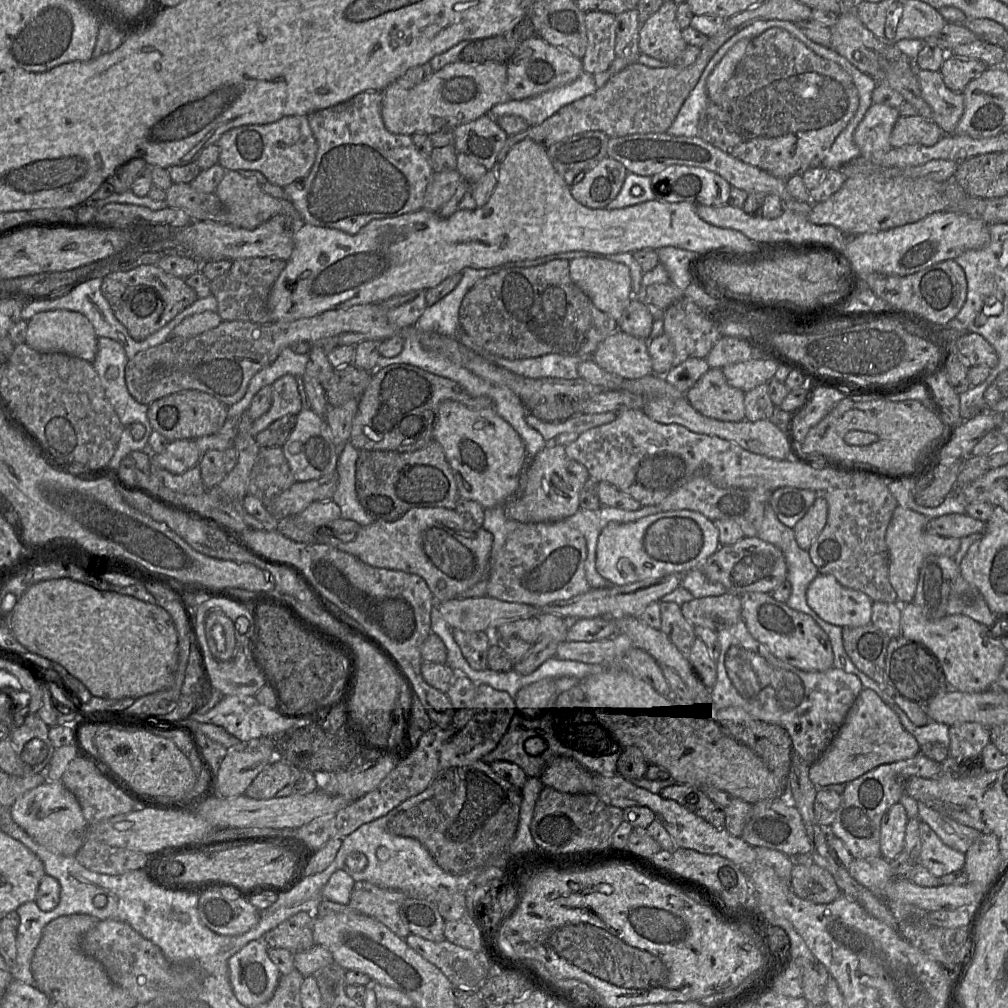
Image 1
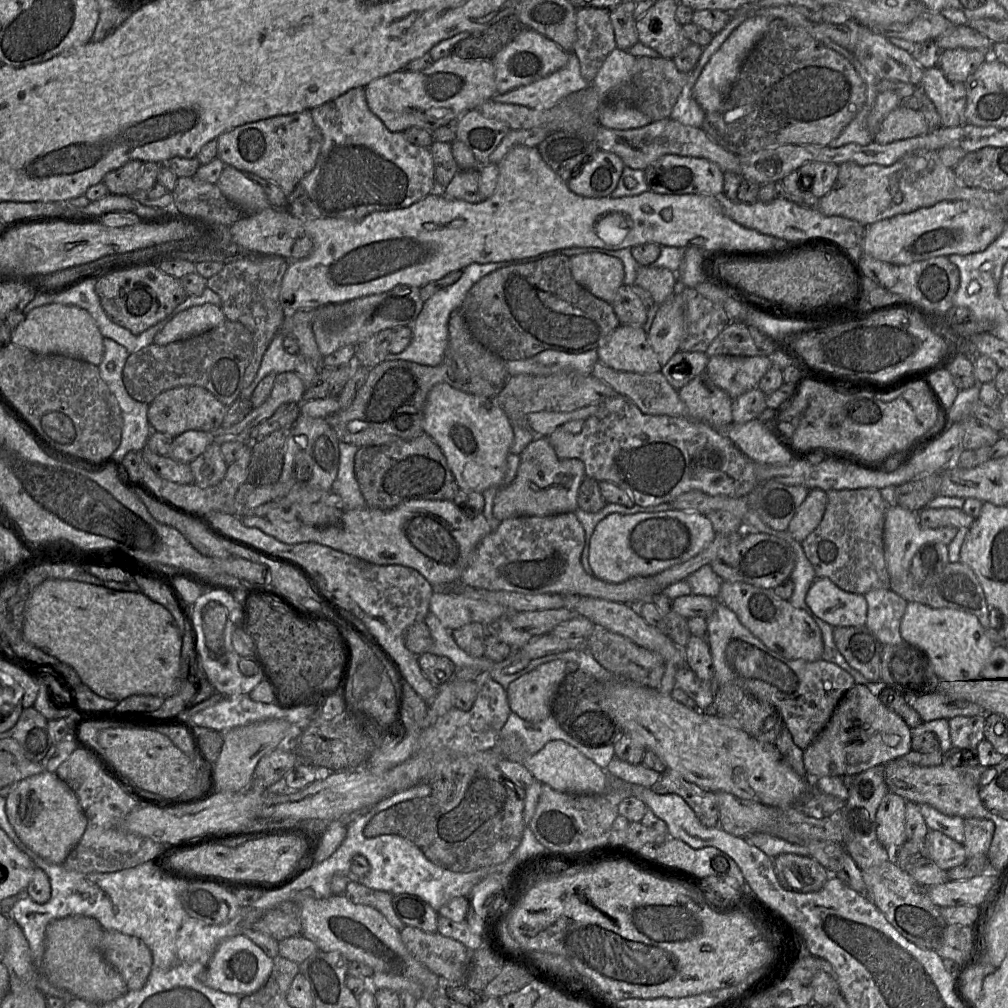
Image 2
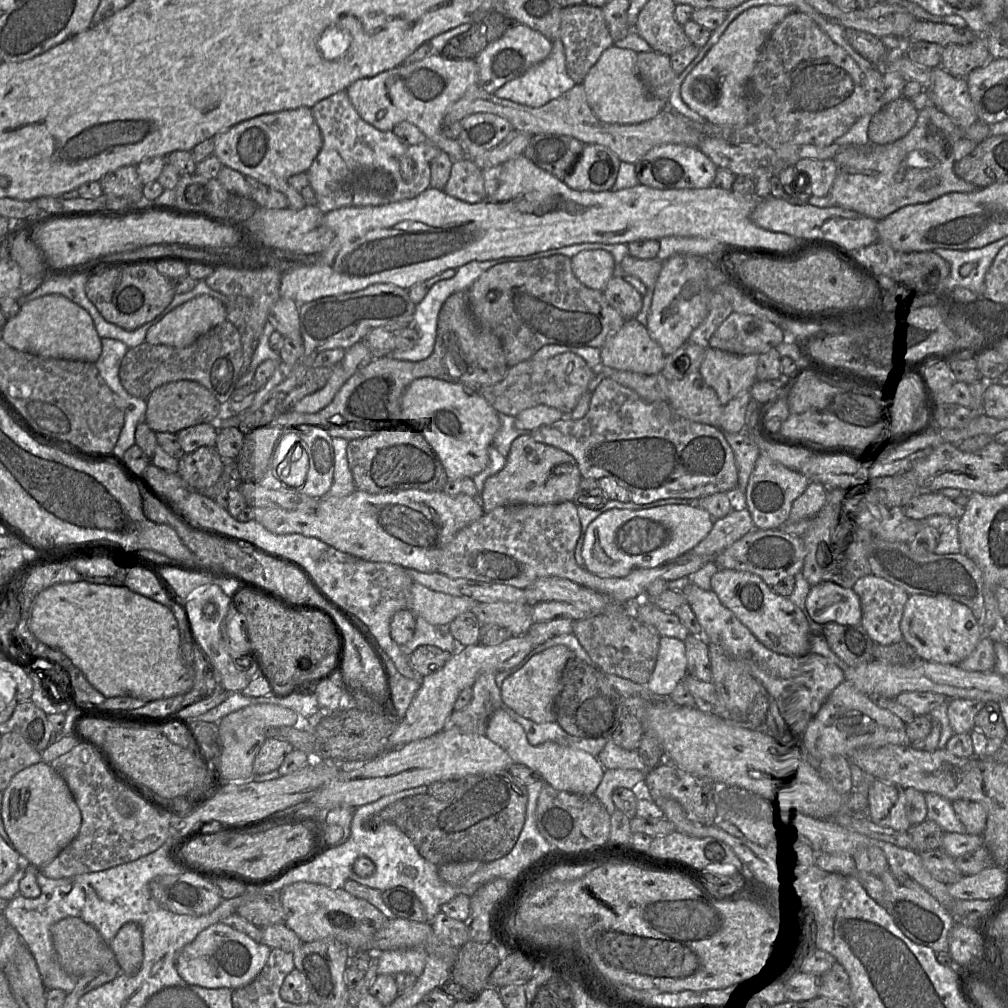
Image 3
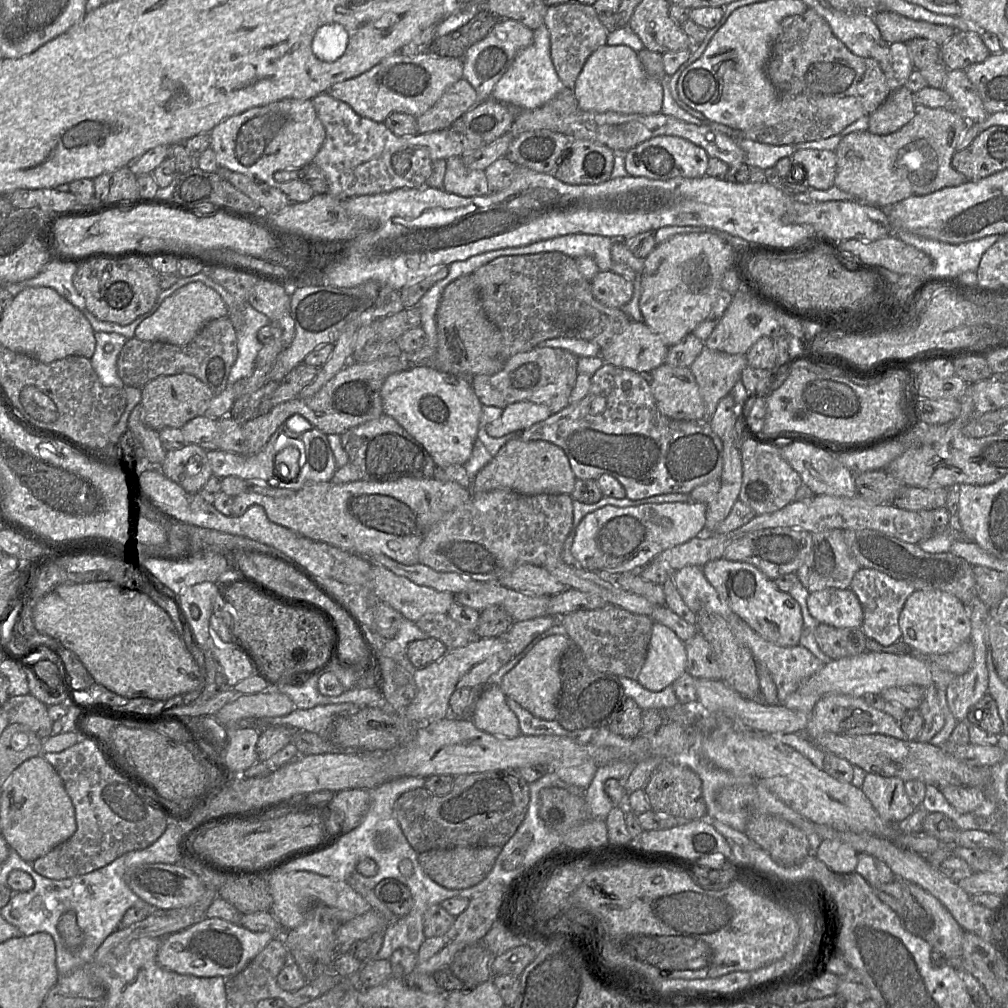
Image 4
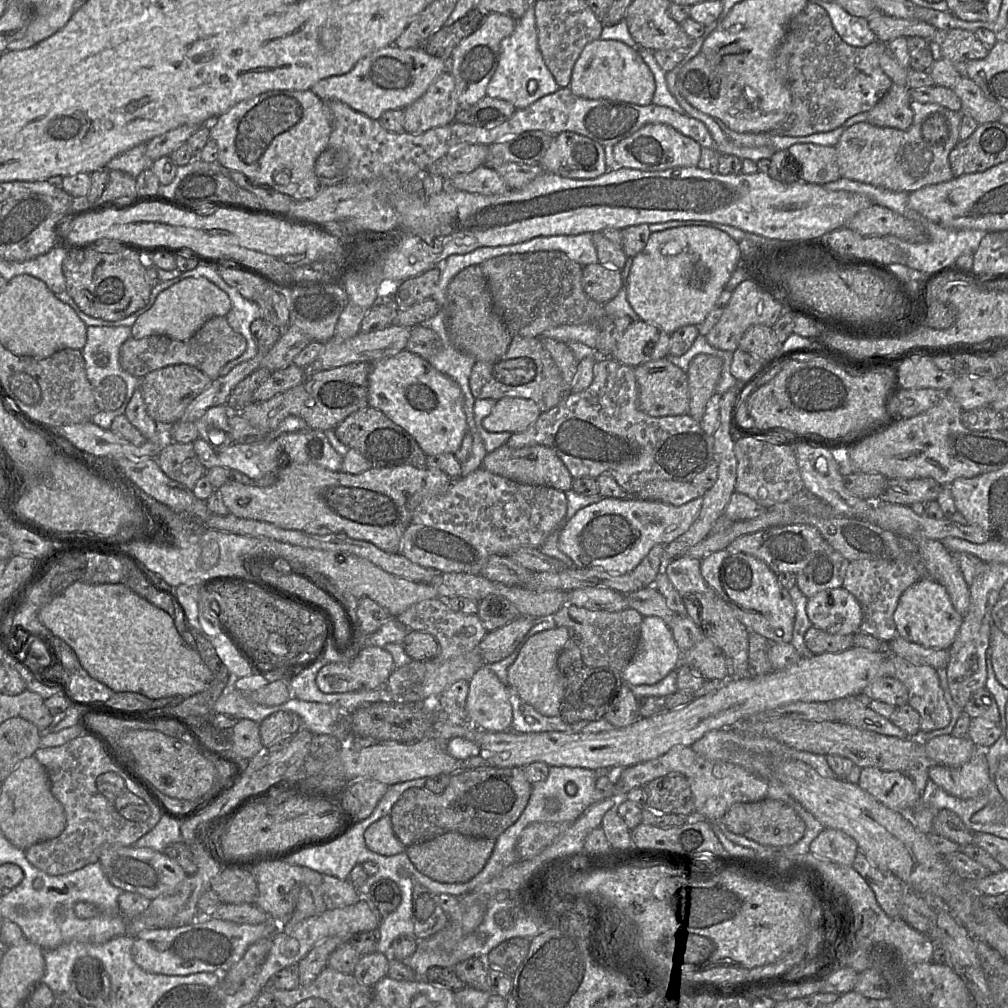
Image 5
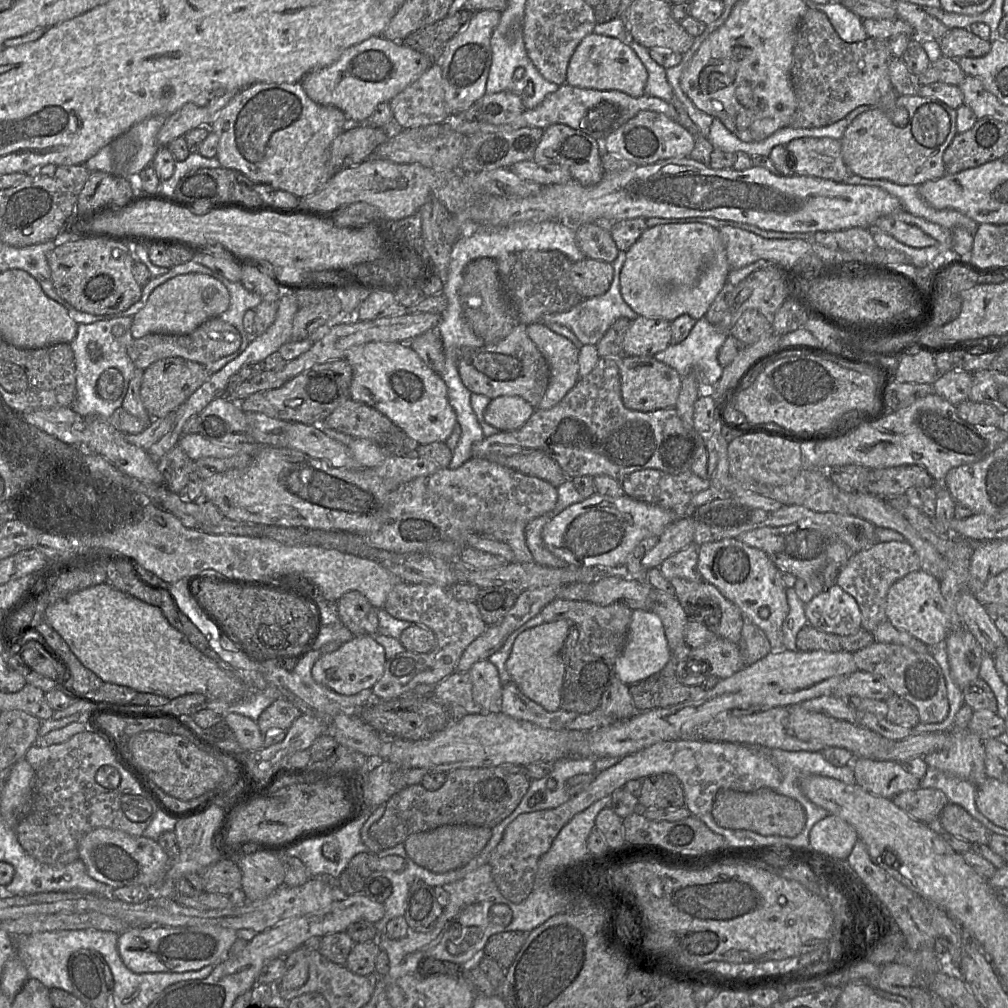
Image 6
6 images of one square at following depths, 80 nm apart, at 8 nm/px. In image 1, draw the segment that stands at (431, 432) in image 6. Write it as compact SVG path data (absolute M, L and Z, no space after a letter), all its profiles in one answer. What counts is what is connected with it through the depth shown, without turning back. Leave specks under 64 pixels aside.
M443 401L437 410L433 439L444 450L460 497L492 508L502 506L520 491L521 475L528 463L525 444L495 410L475 410L457 401Z

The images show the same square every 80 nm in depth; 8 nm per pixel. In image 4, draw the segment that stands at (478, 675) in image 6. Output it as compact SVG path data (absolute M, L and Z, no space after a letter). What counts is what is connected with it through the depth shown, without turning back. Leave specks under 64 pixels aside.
M499 685L483 686L472 708L474 725L489 734L515 738L521 735L518 718L507 704L507 696Z

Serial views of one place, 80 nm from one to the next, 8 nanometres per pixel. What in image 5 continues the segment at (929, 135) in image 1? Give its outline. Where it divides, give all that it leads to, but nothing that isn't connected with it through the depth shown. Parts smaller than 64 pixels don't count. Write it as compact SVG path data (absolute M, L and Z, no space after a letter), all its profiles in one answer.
M893 83L881 100L868 111L868 122L878 127L907 129L914 117L910 107L911 100L911 91L907 84Z

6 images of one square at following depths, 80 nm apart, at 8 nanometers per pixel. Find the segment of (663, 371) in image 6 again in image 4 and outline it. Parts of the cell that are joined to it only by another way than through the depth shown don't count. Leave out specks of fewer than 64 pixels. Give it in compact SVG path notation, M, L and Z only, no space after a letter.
M663 363L650 374L649 385L663 415L677 420L699 421L705 418L705 405L689 367Z

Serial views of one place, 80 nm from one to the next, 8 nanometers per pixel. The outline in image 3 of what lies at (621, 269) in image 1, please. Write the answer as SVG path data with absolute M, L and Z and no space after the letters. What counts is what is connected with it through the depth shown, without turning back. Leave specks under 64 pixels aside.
M586 250L571 258L576 278L585 286L603 291L615 275L613 256L604 250Z

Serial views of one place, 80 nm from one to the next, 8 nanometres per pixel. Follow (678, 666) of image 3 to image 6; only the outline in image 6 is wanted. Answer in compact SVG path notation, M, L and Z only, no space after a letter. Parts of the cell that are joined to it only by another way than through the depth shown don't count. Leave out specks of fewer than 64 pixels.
M633 610L623 651L614 663L617 677L627 685L647 680L659 674L670 661L671 656L672 652L659 616L648 610Z

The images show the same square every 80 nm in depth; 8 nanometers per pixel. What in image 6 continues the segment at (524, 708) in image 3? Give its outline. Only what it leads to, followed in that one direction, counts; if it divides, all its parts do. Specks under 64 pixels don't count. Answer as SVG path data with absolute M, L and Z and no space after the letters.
M558 620L544 623L521 632L515 639L507 670L519 689L531 700L549 712L561 708L564 664L560 658L562 646L569 631L570 622Z

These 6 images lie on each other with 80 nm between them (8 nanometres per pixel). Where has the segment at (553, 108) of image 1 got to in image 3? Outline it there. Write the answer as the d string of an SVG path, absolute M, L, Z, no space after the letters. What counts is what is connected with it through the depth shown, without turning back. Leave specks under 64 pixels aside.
M560 39L551 42L551 53L544 61L505 83L494 95L539 108L573 88L576 84L566 71L564 46Z

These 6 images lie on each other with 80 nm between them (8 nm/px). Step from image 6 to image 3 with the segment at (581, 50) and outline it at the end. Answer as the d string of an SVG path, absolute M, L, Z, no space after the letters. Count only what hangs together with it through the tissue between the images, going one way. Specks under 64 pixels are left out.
M611 46L600 56L582 82L587 102L600 121L609 124L633 125L655 118L667 102L651 96L637 70L637 53L631 49Z

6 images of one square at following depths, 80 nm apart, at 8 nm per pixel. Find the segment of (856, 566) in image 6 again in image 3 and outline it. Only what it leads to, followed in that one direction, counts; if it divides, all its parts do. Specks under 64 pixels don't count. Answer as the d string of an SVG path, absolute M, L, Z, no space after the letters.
M870 573L865 576L855 588L862 605L862 623L869 637L874 643L880 645L892 645L903 640L900 630L900 621L904 606L910 597L901 588L885 579Z

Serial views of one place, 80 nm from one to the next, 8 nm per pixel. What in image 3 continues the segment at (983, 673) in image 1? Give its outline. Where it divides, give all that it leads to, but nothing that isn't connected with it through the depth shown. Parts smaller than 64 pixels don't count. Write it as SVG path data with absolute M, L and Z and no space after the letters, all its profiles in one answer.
M911 595L904 606L900 630L922 660L945 665L958 665L984 637L971 610L946 596Z

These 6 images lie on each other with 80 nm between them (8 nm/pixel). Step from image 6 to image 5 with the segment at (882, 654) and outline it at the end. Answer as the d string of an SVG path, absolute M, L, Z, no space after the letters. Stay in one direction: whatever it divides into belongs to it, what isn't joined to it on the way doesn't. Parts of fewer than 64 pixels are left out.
M894 655L896 668L893 678L901 681L908 690L908 704L920 715L923 732L946 727L951 719L949 707L940 687L938 672L931 666L914 665Z

